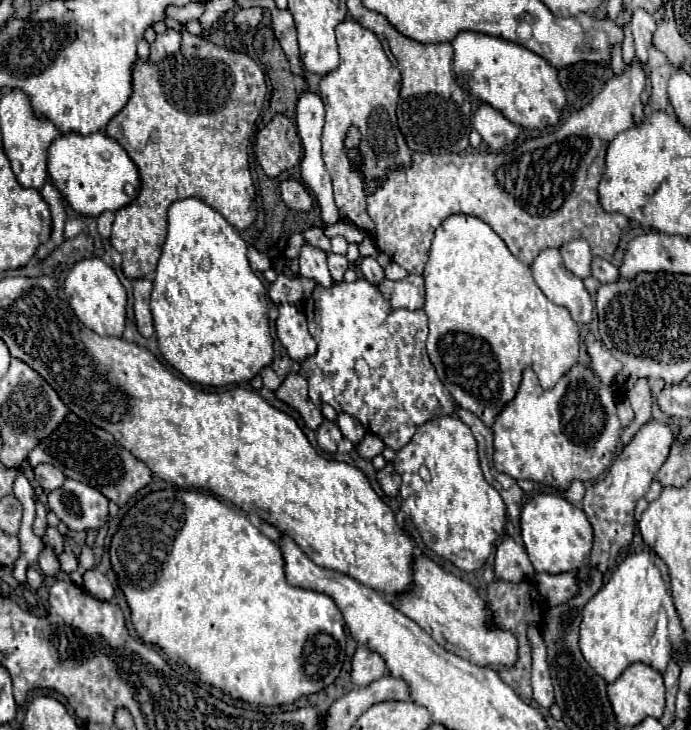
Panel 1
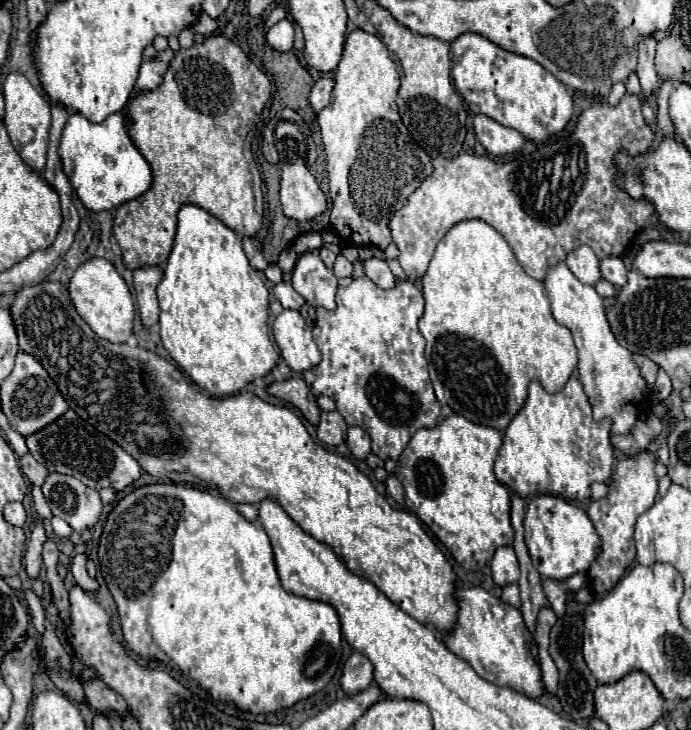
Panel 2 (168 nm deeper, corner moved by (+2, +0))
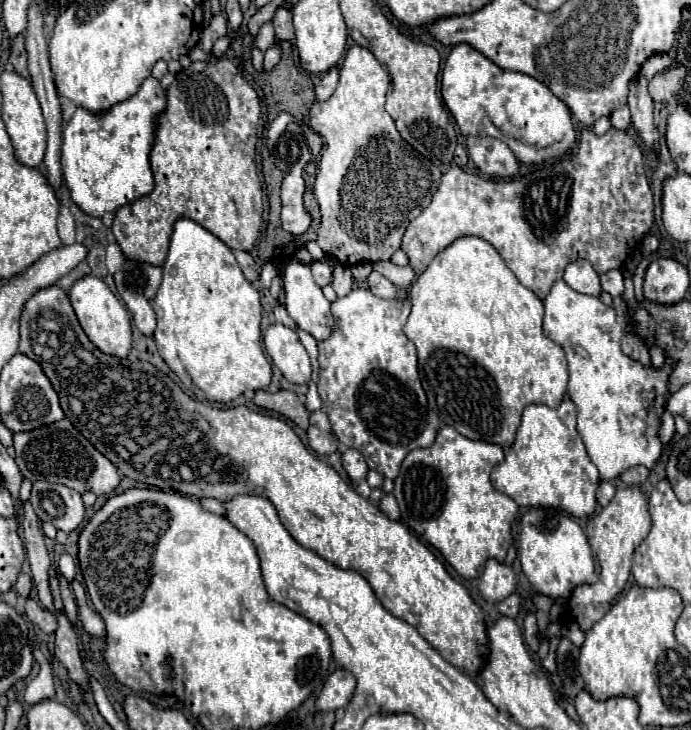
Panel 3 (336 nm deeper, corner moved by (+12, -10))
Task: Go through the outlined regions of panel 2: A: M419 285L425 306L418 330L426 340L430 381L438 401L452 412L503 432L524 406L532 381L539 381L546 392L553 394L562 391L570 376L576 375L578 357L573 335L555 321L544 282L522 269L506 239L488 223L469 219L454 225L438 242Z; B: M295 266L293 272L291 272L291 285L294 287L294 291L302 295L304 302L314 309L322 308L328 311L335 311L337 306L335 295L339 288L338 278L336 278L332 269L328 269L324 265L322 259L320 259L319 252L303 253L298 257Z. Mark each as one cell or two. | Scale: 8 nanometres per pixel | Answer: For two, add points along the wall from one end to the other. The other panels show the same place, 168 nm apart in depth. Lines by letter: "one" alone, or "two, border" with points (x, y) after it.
A: one
B: one

